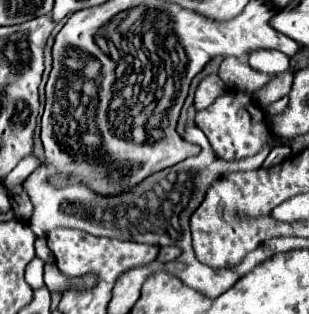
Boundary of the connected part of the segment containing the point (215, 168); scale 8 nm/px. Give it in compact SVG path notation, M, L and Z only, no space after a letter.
M275 136L275 140L271 140L271 148L263 148L263 152L257 152L255 156L249 156L247 160L219 160L211 148L203 148L199 156L187 158L171 168L151 174L151 176L147 176L147 180L139 182L139 186L133 186L129 192L119 194L119 196L95 194L83 182L79 182L79 184L69 182L65 188L53 188L45 182L47 166L41 164L29 176L29 180L25 184L25 190L29 192L31 202L35 206L29 226L37 236L47 236L49 230L61 226L61 228L85 230L85 232L99 234L99 236L103 234L103 236L117 238L117 240L135 240L135 242L145 242L145 244L153 244L153 246L167 246L167 244L179 246L181 256L179 256L179 260L169 262L167 272L177 276L187 286L201 292L203 296L215 298L215 296L221 296L223 292L227 292L227 288L231 288L247 272L247 268L251 268L251 264L255 264L255 260L265 260L263 258L265 254L259 248L259 252L255 252L255 256L251 256L251 260L245 260L241 266L237 266L233 270L225 270L225 268L215 270L207 264L201 264L193 252L193 246L191 246L189 218L195 212L195 208L203 202L207 184L211 186L213 180L219 180L223 176L223 172L257 170L275 146L289 146L289 144L291 144L291 138Z

